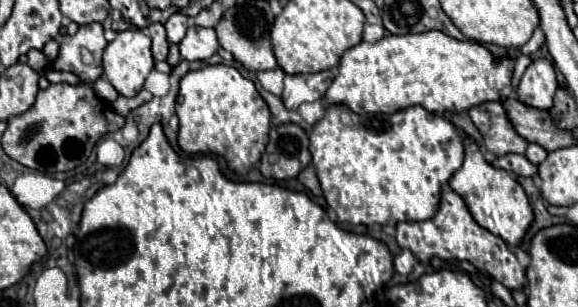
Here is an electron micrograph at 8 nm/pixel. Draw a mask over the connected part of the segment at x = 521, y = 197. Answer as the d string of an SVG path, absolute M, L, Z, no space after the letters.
M466 140L464 146L466 146L466 158L464 158L462 168L450 180L452 190L464 198L472 216L476 218L476 222L482 228L500 236L510 246L520 246L524 234L528 232L528 228L534 220L534 212L532 212L526 192L522 190L522 186L516 182L516 178L512 174L490 166L482 158L478 146L472 140Z

